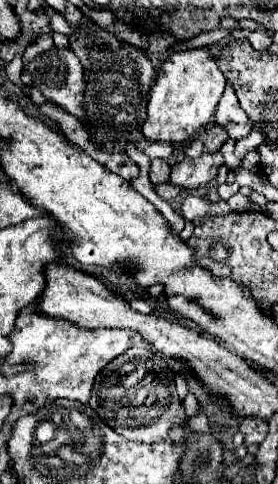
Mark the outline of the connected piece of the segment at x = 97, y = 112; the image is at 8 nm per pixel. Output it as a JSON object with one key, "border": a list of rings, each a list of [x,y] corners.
{"border":[[[89,16],[85,18],[85,22],[81,26],[73,26],[73,34],[69,36],[69,50],[75,52],[75,56],[81,60],[83,70],[85,70],[85,78],[87,78],[85,80],[85,94],[83,94],[87,98],[83,104],[87,120],[81,120],[81,124],[87,130],[87,134],[91,136],[91,142],[103,152],[127,152],[127,146],[135,144],[137,150],[141,150],[149,158],[167,160],[173,154],[173,146],[151,142],[141,132],[141,124],[145,122],[145,106],[149,100],[149,90],[151,90],[153,80],[155,80],[155,68],[153,68],[153,62],[147,56],[147,52],[135,48],[129,42],[121,42],[113,32],[107,32]]]}

